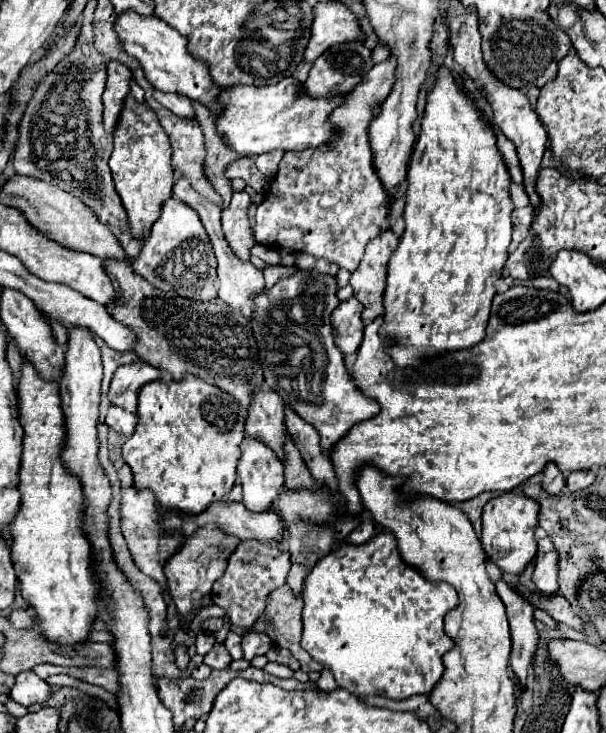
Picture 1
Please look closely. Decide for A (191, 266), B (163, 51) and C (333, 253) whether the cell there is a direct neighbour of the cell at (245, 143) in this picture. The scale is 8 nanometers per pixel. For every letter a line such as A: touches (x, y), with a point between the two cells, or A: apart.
A: apart
B: touches (218, 102)
C: touches (324, 142)

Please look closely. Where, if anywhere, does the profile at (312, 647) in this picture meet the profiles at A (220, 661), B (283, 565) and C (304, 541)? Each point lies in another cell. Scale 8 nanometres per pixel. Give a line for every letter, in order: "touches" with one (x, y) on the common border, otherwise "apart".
A: apart
B: apart
C: touches (312, 568)

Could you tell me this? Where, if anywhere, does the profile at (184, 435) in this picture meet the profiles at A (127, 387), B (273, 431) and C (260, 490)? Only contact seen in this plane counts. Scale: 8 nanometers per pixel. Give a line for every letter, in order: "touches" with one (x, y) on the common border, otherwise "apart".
A: touches (144, 385)
B: touches (244, 422)
C: touches (239, 459)

